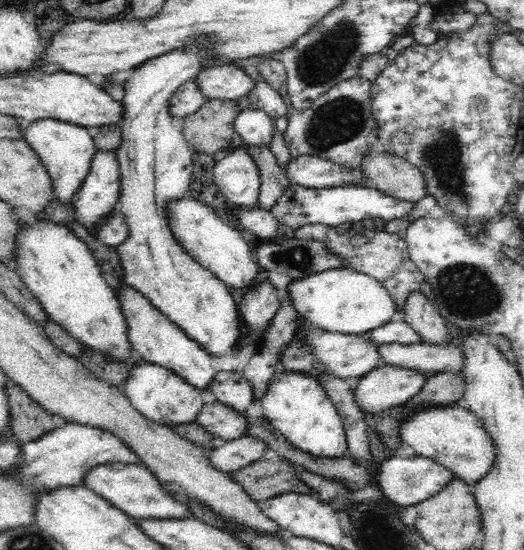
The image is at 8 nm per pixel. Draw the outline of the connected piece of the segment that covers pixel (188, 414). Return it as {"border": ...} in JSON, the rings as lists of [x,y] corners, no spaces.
{"border":[[[144,360],[138,361],[137,365],[130,371],[125,381],[124,393],[128,396],[136,411],[160,425],[172,427],[184,427],[188,423],[195,423],[198,413],[204,407],[204,401],[200,392],[192,385],[178,377],[170,370],[153,365]]]}

